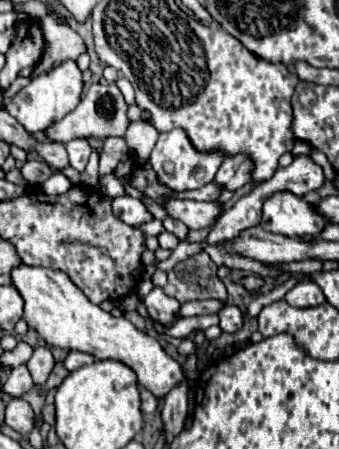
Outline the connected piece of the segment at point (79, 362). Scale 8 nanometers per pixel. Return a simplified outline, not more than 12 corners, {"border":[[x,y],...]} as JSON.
{"border":[[72,350],[64,358],[68,370],[92,364],[96,358],[86,352]]}

